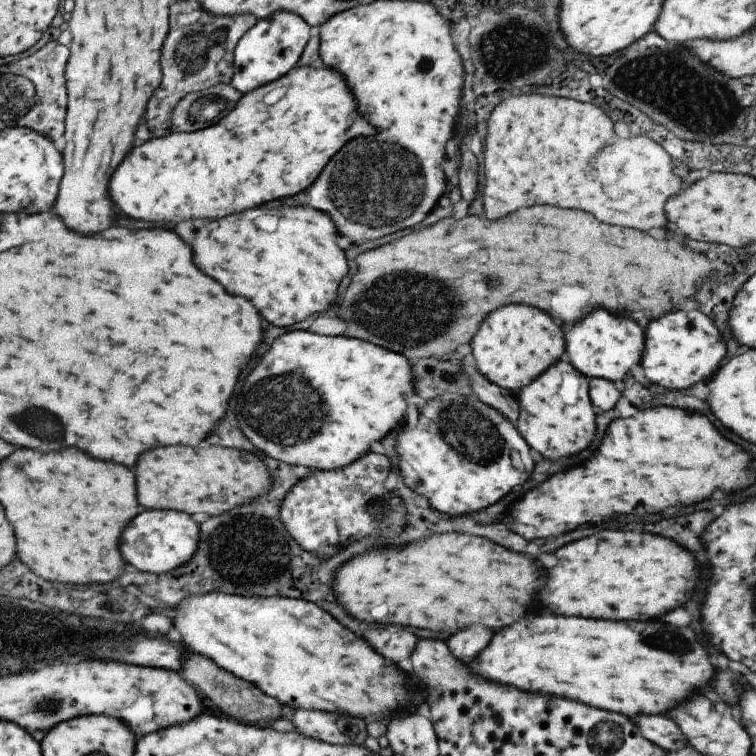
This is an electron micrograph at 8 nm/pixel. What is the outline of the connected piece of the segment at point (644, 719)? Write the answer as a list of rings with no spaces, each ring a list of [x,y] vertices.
[[[665,714],[663,716],[637,715],[632,721],[639,728],[639,732],[645,740],[649,740],[654,745],[657,744],[665,751],[675,752],[675,750],[687,746],[687,740],[681,734],[681,730],[677,728],[677,724]]]

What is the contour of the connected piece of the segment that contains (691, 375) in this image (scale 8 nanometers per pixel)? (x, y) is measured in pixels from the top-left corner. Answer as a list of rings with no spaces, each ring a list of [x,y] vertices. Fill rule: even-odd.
[[[677,310],[677,312],[663,314],[657,320],[651,320],[645,326],[643,334],[645,342],[643,342],[641,362],[639,362],[643,374],[649,382],[653,382],[657,386],[663,386],[669,391],[689,389],[697,383],[706,383],[717,372],[717,368],[722,365],[723,358],[725,358],[723,332],[717,332],[717,326],[711,322],[711,319],[697,310]]]

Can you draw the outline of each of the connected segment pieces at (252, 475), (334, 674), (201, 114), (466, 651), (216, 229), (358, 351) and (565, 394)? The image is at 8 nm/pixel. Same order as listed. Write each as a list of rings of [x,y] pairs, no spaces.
[[[166,446],[145,450],[139,454],[135,464],[137,502],[145,508],[171,508],[189,515],[201,513],[219,516],[271,490],[269,472],[255,453],[219,446]]]
[[[208,592],[201,596],[185,596],[175,606],[173,628],[179,632],[183,646],[191,652],[207,656],[219,668],[255,684],[263,694],[277,698],[283,706],[337,710],[351,716],[387,718],[395,706],[403,706],[411,692],[405,688],[405,678],[395,666],[385,666],[361,638],[355,638],[339,622],[329,618],[327,612],[305,600],[289,598],[245,598],[229,596],[223,592]]]
[[[215,84],[183,96],[169,114],[169,133],[193,132],[221,120],[223,112],[229,112],[243,94],[231,84]]]
[[[467,626],[461,632],[455,632],[447,638],[449,652],[467,664],[469,658],[477,654],[479,648],[485,648],[485,642],[491,638],[491,630],[485,626]]]
[[[277,206],[275,228],[265,232],[265,208],[257,212],[245,210],[239,214],[231,214],[219,220],[187,220],[175,224],[173,232],[191,248],[193,264],[209,278],[217,280],[223,288],[227,288],[233,296],[247,298],[253,308],[273,326],[289,326],[293,322],[303,322],[313,312],[323,312],[329,302],[335,298],[335,290],[339,280],[347,274],[343,252],[335,246],[335,228],[323,212],[313,208],[285,208]]]
[[[291,331],[281,334],[279,338],[273,340],[273,344],[259,356],[259,362],[255,362],[255,366],[247,372],[247,376],[243,378],[241,390],[235,390],[233,394],[233,402],[235,402],[235,418],[239,424],[239,430],[243,432],[243,436],[251,442],[253,448],[262,452],[265,456],[277,460],[277,462],[285,463],[291,466],[301,464],[305,468],[328,471],[343,468],[348,464],[353,464],[357,458],[361,458],[363,454],[367,454],[372,442],[381,442],[383,436],[387,436],[387,432],[393,432],[397,428],[397,422],[403,418],[407,406],[406,399],[411,397],[411,394],[416,394],[415,390],[411,390],[411,386],[416,386],[411,382],[413,374],[411,374],[411,363],[406,360],[405,356],[397,354],[391,350],[383,350],[371,342],[363,342],[357,338],[347,338],[345,335],[331,336],[319,335],[308,331]]]
[[[564,357],[546,368],[533,382],[523,386],[517,392],[519,416],[515,428],[523,437],[529,448],[537,450],[543,458],[557,460],[563,456],[572,456],[589,447],[596,432],[595,414],[593,405],[588,397],[588,382],[585,377],[575,370]]]

